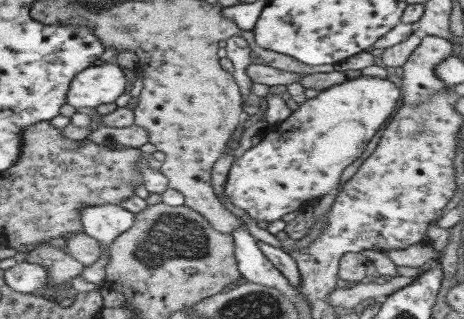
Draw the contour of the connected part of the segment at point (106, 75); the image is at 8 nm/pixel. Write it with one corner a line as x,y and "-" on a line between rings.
116,63
92,66
78,74
71,83
67,103
80,110
83,107
100,107
109,104
126,93
126,73

